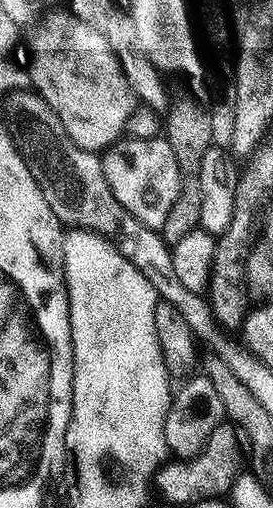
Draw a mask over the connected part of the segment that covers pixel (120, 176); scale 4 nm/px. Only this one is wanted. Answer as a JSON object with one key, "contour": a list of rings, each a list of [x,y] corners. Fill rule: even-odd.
{"contour":[[[161,135],[122,138],[105,149],[101,158],[104,178],[108,178],[116,202],[120,202],[120,206],[124,206],[124,210],[132,213],[144,226],[162,229],[168,210],[172,210],[172,202],[176,202],[182,191],[182,171],[169,142]]]}

